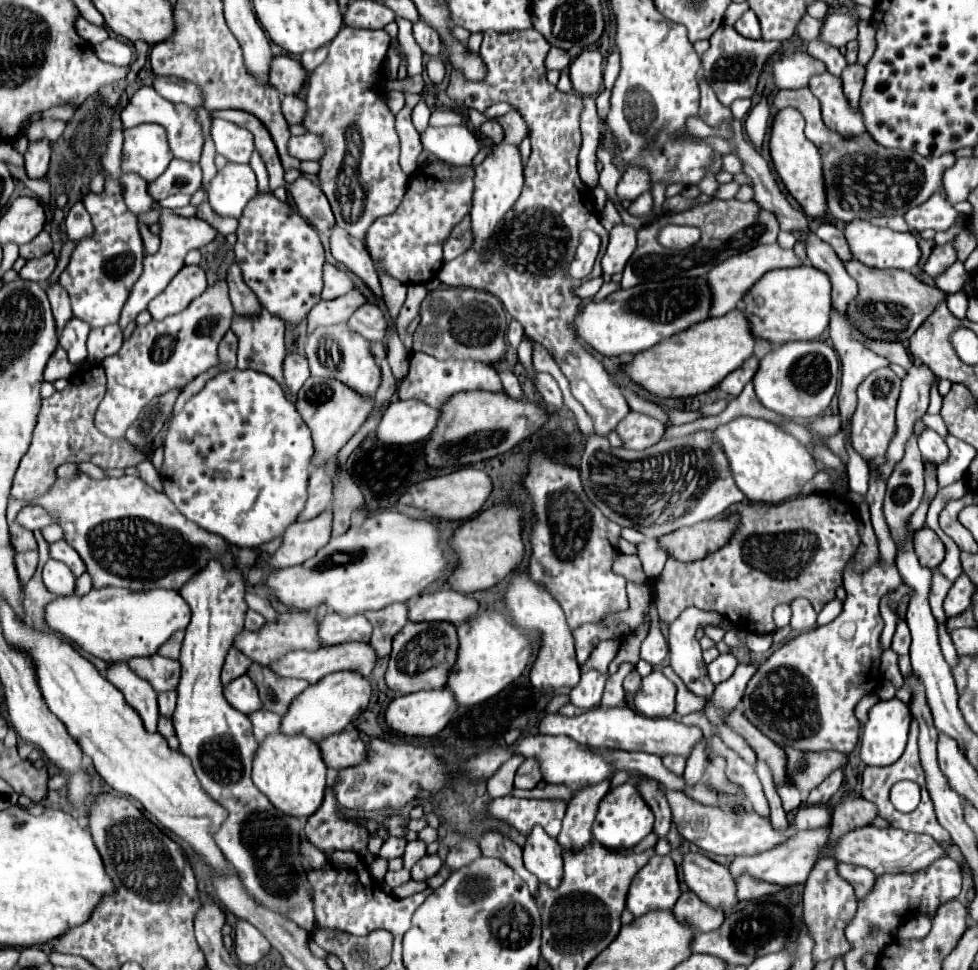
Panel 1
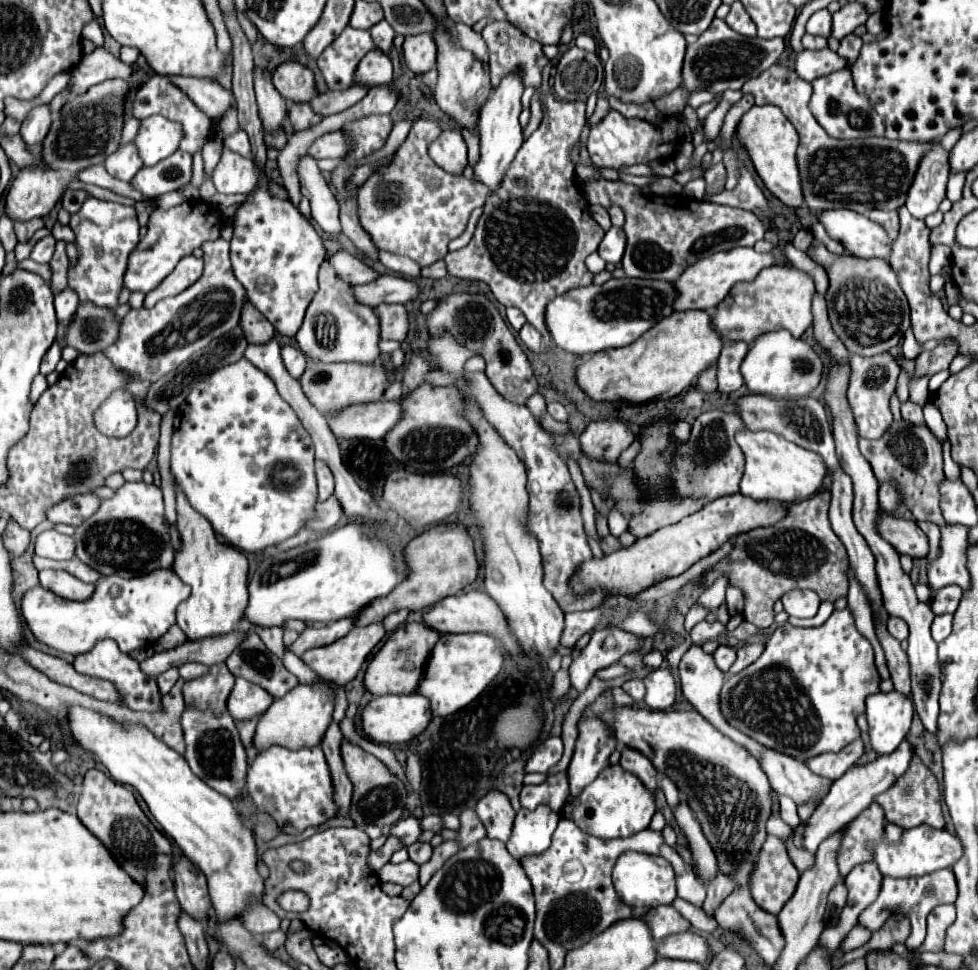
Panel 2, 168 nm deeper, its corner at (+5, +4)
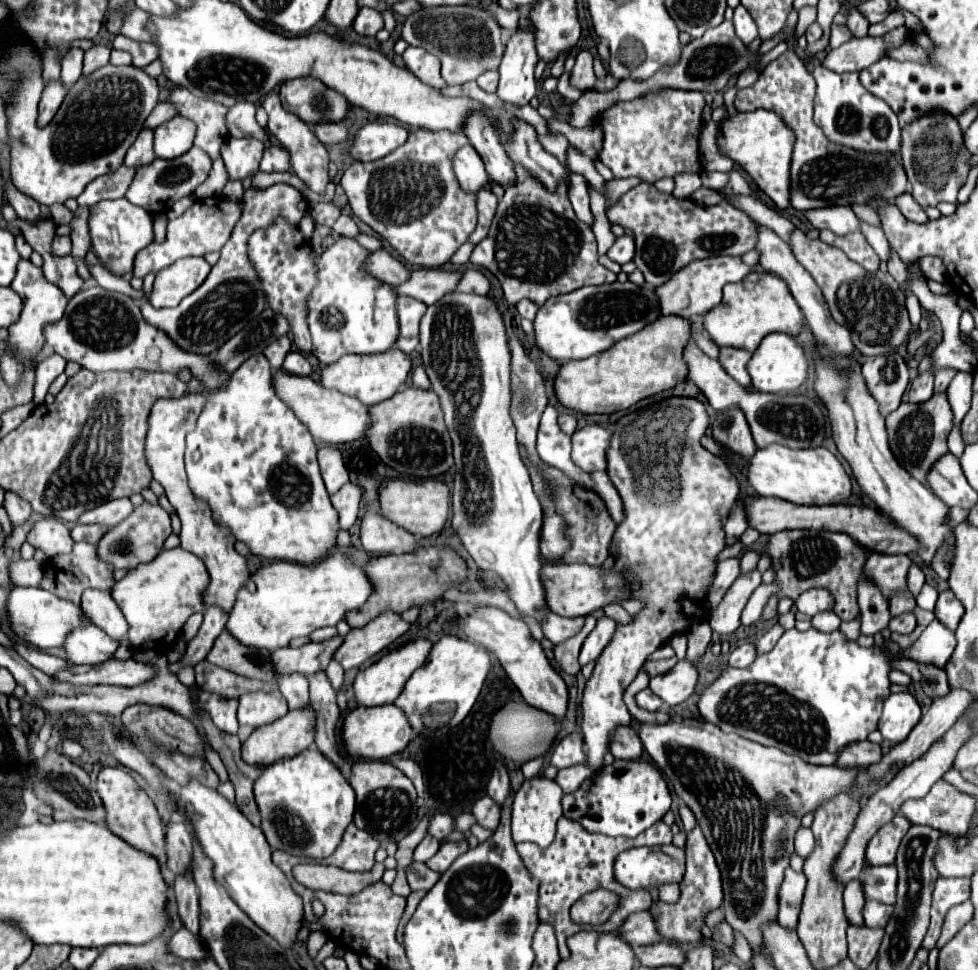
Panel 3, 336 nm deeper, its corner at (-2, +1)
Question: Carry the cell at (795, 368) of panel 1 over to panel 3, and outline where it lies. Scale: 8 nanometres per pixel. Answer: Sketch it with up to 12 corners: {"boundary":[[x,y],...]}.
{"boundary":[[770,333],[748,363],[762,393],[790,393],[808,379],[804,349]]}

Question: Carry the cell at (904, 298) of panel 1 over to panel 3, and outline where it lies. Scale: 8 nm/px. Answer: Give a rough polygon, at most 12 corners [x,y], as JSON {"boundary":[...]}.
{"boundary":[[792,231],[858,353],[886,355],[912,333],[906,293],[840,249]]}

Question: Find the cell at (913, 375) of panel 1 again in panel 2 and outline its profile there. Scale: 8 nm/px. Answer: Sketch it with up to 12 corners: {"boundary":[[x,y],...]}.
{"boundary":[[953,338],[917,356],[917,376],[949,368],[959,354]]}

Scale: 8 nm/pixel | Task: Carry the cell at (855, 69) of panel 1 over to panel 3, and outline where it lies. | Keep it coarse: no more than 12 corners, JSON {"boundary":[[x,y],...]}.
{"boundary":[[856,7],[848,13],[846,27],[856,39],[868,33],[870,23]]}

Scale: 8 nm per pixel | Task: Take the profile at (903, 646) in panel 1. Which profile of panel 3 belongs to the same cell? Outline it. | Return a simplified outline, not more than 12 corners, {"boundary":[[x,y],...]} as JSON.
{"boundary":[[912,613],[898,615],[890,621],[890,631],[912,633],[916,617]]}

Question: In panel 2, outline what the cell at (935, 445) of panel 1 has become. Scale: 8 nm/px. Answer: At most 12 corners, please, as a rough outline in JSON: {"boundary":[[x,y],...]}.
{"boundary":[[901,404],[901,416],[911,424],[925,424],[921,406]]}

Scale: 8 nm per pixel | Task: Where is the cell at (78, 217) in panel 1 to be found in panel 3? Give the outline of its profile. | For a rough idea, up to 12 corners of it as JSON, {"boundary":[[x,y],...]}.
{"boundary":[[120,169],[86,185],[76,199],[94,207],[104,199],[122,199],[134,169]]}

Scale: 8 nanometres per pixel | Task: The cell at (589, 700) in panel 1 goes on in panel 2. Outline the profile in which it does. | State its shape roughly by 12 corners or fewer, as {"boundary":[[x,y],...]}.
{"boundary":[[617,626],[595,630],[569,666],[583,692],[597,670],[641,648]]}

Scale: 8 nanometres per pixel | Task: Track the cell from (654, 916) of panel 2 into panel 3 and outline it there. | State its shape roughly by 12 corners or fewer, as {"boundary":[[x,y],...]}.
{"boundary":[[650,911],[630,915],[620,927],[632,947],[664,941]]}

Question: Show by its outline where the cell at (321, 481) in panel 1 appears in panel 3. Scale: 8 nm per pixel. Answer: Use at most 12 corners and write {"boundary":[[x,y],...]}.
{"boundary":[[318,449],[318,463],[330,495],[348,483],[338,449]]}

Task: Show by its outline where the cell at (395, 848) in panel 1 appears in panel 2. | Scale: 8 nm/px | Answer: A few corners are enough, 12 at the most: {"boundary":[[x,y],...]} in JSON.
{"boundary":[[407,816],[391,828],[405,846],[421,836],[421,818]]}

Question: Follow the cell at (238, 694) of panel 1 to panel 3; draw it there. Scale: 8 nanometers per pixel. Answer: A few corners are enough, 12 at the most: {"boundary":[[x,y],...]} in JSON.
{"boundary":[[278,691],[240,697],[240,725],[256,729],[288,713]]}

